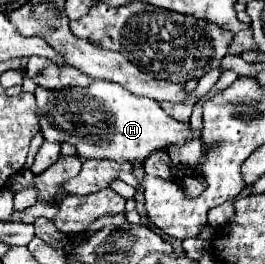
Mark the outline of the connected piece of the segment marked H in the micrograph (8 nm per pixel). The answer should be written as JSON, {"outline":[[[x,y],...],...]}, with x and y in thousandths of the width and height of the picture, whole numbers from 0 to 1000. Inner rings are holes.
{"outline":[[[351,303],[328,333],[268,326],[238,341],[162,341],[162,326],[140,326],[132,341],[140,379],[140,424],[147,424],[147,485],[170,530],[185,538],[260,538],[291,561],[298,598],[411,598],[434,614],[509,614],[547,606],[570,576],[623,568],[645,545],[698,545],[706,530],[728,530],[713,477],[668,462],[660,447],[630,439],[600,386],[540,364],[509,364],[464,326],[442,326],[434,311],[404,303]]]}

